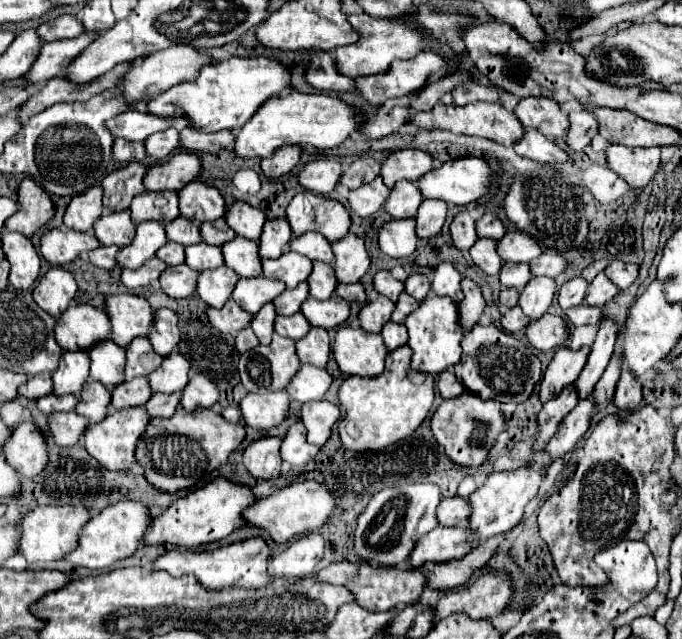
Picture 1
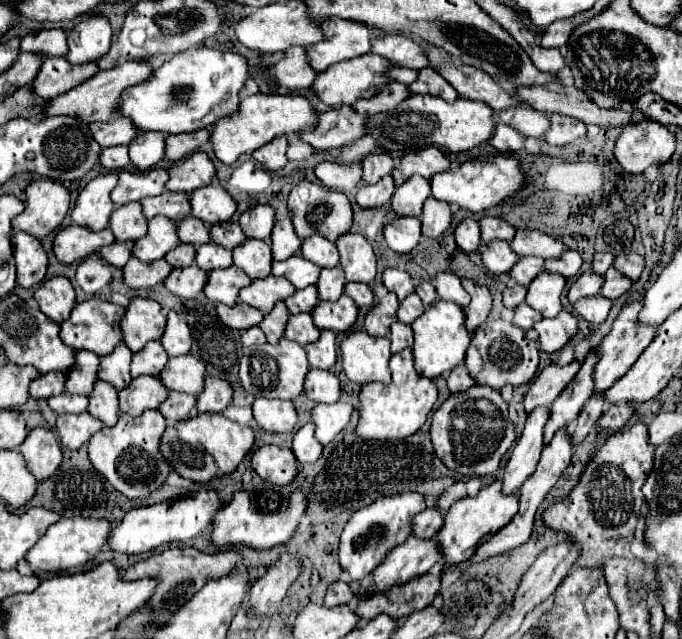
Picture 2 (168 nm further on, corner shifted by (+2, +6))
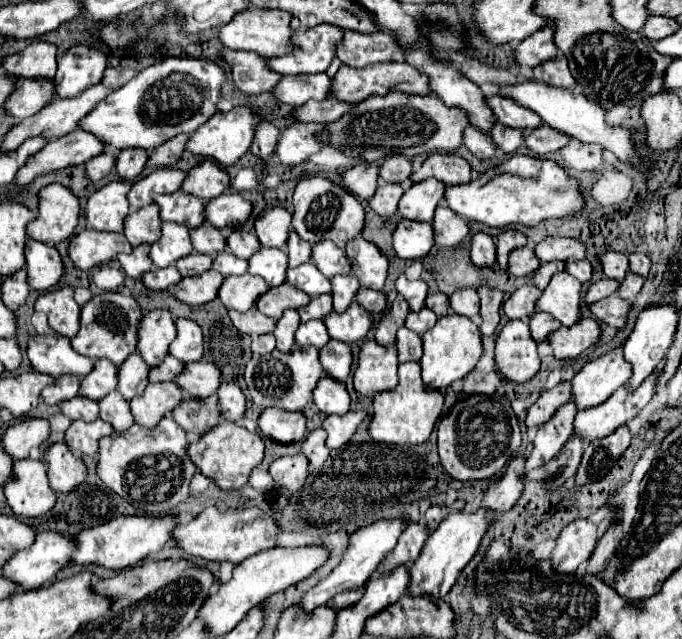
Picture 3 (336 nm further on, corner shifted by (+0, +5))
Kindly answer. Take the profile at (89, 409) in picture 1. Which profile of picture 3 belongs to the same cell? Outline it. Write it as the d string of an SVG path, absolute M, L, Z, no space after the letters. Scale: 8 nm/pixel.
M109 392L101 402L99 402L99 418L109 422L115 432L123 432L133 424L133 416L129 412L129 402L119 396L119 392Z

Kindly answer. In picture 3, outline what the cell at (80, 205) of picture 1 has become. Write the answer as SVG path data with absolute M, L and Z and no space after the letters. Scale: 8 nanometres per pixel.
M113 180L93 192L85 206L85 222L87 228L105 230L105 232L121 232L123 220L129 214L127 192L133 182L129 180Z

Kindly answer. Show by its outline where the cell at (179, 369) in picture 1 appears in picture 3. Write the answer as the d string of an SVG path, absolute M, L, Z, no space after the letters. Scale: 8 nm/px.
M199 360L185 364L183 372L175 378L175 384L179 384L179 388L183 388L191 398L207 398L219 388L219 378L221 372L215 364Z

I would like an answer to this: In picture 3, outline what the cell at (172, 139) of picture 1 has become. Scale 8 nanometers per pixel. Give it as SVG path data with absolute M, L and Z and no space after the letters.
M129 148L127 152L119 152L115 166L117 174L125 180L135 180L147 164L147 156L149 152L143 152L141 148Z

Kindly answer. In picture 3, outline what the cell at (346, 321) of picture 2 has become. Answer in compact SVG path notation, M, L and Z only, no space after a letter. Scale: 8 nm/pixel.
M351 302L351 308L347 308L347 312L339 314L333 310L323 318L323 324L327 326L331 338L351 344L365 338L365 334L371 328L371 316L361 304Z

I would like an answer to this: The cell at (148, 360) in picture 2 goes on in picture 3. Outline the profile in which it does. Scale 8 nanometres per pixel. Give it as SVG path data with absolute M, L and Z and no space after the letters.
M171 354L165 356L163 364L159 364L159 368L151 368L149 372L149 382L169 382L175 380L175 376L183 370L183 364L179 360L175 360Z

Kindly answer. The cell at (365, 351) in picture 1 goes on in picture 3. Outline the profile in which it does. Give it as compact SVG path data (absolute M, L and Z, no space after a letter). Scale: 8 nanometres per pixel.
M365 340L359 346L353 386L363 396L373 396L379 390L397 386L397 348L395 344L379 346L375 340Z

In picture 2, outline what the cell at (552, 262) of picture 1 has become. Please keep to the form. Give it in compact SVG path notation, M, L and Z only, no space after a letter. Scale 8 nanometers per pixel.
M567 251L565 255L561 255L557 259L547 259L545 269L559 273L559 275L565 275L565 277L575 277L579 273L581 263L583 261L581 261L581 255L577 251Z

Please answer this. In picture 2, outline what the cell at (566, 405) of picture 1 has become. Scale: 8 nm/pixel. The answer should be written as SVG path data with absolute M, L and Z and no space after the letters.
M539 407L537 411L531 411L527 415L523 435L513 445L507 465L505 465L505 473L501 479L501 483L503 483L501 493L503 495L517 493L519 487L533 475L533 471L539 463L539 457L541 457L543 427L545 427L547 419L549 419L547 407Z

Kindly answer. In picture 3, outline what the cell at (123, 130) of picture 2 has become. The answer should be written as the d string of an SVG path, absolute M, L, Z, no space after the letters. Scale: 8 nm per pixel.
M77 128L75 132L61 136L57 140L51 140L43 150L39 150L35 156L29 158L29 162L19 170L15 182L19 186L29 184L35 176L53 172L65 166L75 166L91 160L93 156L101 154L107 146L99 144L91 132L83 132Z

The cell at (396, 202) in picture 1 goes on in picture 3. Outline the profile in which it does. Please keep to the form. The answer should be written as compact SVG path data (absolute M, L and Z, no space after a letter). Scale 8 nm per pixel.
M431 178L419 184L411 184L399 200L399 214L407 220L431 222L439 200L443 198L445 184Z

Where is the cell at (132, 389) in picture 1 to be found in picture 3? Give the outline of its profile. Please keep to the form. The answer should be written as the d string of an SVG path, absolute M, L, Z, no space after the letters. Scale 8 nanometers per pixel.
M175 382L147 384L143 396L131 400L131 414L137 424L153 428L159 424L165 412L173 410L181 402L181 392Z

